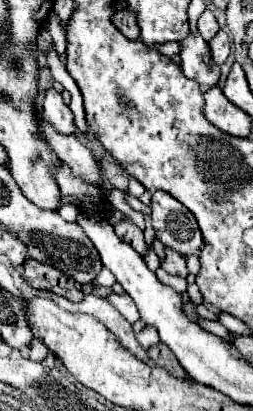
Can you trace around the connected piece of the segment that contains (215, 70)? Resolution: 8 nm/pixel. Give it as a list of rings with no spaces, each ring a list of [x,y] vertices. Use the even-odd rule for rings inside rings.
[[[188,35],[180,45],[184,75],[198,81],[202,87],[214,87],[220,79],[220,67],[210,59],[208,43],[200,35]]]

